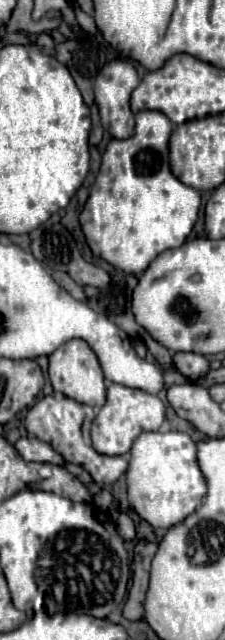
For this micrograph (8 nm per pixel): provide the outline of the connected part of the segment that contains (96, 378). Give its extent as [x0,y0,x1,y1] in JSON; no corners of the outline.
[49,340,105,408]

